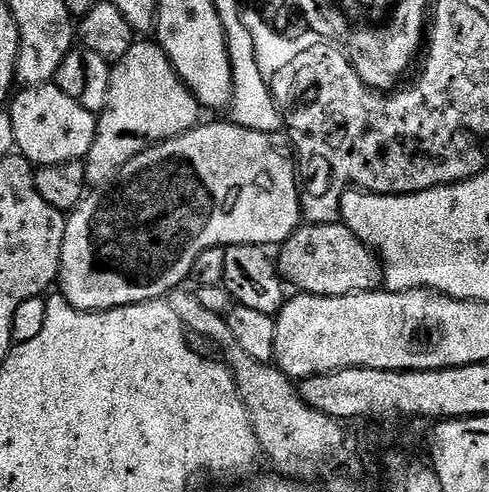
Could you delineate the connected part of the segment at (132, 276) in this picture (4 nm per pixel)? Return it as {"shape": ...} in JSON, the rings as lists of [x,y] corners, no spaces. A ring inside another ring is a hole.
{"shape":[[[232,121],[204,123],[202,122],[191,131],[184,131],[179,137],[168,139],[166,143],[150,146],[148,151],[144,151],[139,157],[123,165],[123,169],[112,183],[100,189],[90,190],[81,200],[81,204],[66,218],[59,293],[76,311],[110,311],[120,307],[130,307],[136,303],[150,303],[153,299],[168,296],[169,292],[178,290],[184,284],[181,282],[192,276],[195,257],[199,257],[199,253],[212,247],[227,248],[244,243],[280,245],[288,241],[296,233],[298,227],[302,226],[301,188],[290,144],[284,138],[268,135],[266,131],[243,129]]]}

